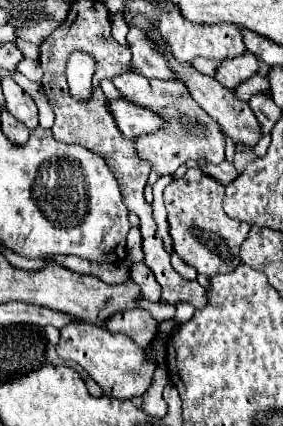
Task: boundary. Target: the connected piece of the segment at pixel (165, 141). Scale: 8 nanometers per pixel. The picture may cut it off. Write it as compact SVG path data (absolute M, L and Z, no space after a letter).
M125 72L113 78L119 94L141 108L149 108L163 118L163 132L157 136L137 136L135 148L141 160L151 162L151 170L159 174L173 174L187 160L207 160L209 164L221 164L225 160L225 134L221 126L191 98L187 86L181 80L157 80L145 78L135 72Z

